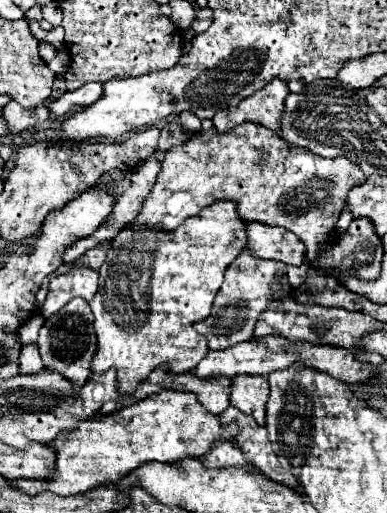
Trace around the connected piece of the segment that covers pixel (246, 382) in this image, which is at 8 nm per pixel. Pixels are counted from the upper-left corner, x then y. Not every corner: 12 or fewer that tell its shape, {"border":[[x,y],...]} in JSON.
{"border":[[264,376],[234,378],[230,404],[264,426],[268,382]]}

